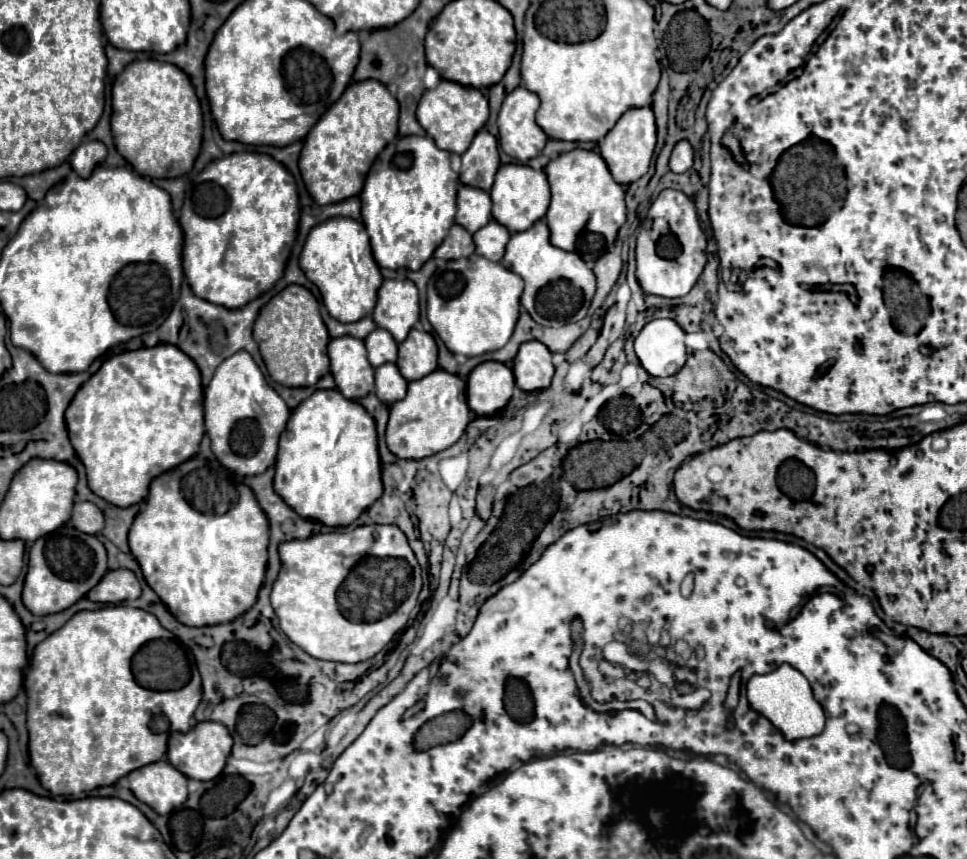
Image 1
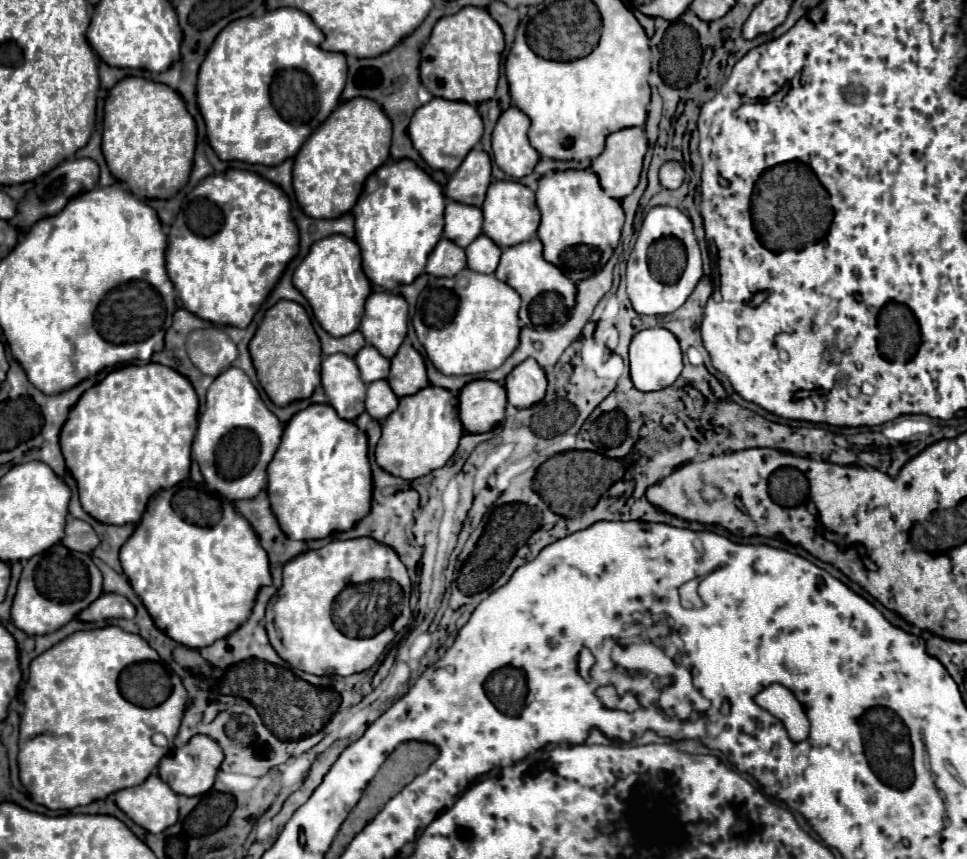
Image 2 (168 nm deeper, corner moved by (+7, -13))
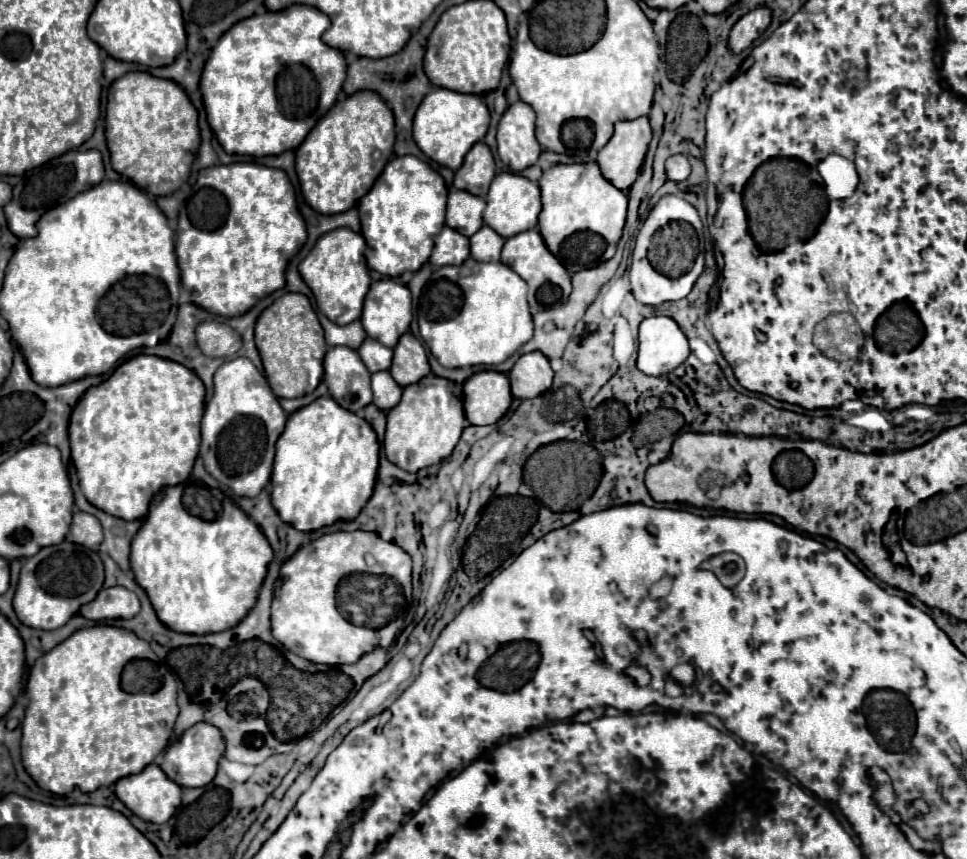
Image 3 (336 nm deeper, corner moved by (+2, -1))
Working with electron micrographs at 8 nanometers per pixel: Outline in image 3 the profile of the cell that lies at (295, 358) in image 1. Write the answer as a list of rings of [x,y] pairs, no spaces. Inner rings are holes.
[[[285,293],[263,311],[255,325],[255,345],[259,349],[267,381],[277,397],[303,397],[323,379],[327,343],[323,327],[305,295]]]

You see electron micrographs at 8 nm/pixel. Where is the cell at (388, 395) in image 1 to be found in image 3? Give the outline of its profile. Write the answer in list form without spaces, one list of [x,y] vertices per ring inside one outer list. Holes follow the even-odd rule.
[[[379,371],[377,375],[371,375],[371,387],[373,387],[373,403],[383,411],[393,409],[401,401],[403,389],[395,383],[389,371]]]

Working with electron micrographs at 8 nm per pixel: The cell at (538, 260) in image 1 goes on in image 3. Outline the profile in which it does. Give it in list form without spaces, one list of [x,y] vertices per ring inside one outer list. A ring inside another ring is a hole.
[[[529,229],[529,231],[523,231],[523,233],[517,233],[517,235],[509,237],[503,245],[503,251],[501,251],[501,263],[511,267],[521,279],[525,279],[525,283],[529,285],[529,305],[537,311],[549,309],[557,303],[565,303],[565,299],[571,293],[569,273],[549,253],[549,249],[545,247],[543,237],[537,229]]]

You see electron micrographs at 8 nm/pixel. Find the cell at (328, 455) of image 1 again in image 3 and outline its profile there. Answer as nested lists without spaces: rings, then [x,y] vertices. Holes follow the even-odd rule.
[[[319,397],[295,411],[277,441],[271,503],[299,531],[317,531],[339,519],[355,519],[373,493],[379,441],[373,427],[359,415],[345,411],[333,397]]]

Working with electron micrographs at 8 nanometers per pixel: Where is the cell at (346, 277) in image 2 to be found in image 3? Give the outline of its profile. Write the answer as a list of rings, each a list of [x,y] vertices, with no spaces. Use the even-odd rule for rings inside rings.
[[[343,227],[321,235],[313,251],[299,265],[299,273],[303,281],[309,285],[309,289],[313,291],[319,311],[327,315],[333,323],[345,325],[361,317],[363,297],[367,295],[371,283],[363,251],[365,251],[363,235]]]

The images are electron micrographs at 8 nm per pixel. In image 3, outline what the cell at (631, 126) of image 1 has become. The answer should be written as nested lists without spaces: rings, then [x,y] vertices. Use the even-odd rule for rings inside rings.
[[[639,117],[633,121],[619,121],[615,125],[615,133],[609,143],[599,151],[597,163],[607,181],[611,181],[617,189],[627,191],[643,165],[645,153],[651,141],[651,125],[647,117]]]

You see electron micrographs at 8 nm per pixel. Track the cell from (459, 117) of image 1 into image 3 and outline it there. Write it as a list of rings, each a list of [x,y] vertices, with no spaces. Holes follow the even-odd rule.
[[[435,89],[429,95],[425,95],[425,99],[421,101],[417,113],[415,113],[415,121],[413,121],[413,139],[417,143],[417,147],[435,163],[439,163],[441,167],[449,167],[453,171],[457,171],[467,155],[467,151],[477,143],[483,141],[485,133],[489,129],[489,109],[487,105],[481,101],[481,97],[477,95],[463,95],[463,93],[455,93],[449,89]]]

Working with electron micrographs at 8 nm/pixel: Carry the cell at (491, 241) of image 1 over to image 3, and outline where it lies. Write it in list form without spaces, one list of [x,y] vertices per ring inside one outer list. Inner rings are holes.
[[[483,225],[473,237],[471,237],[471,257],[477,261],[499,261],[501,247],[505,245],[505,239],[497,235],[491,227]]]

